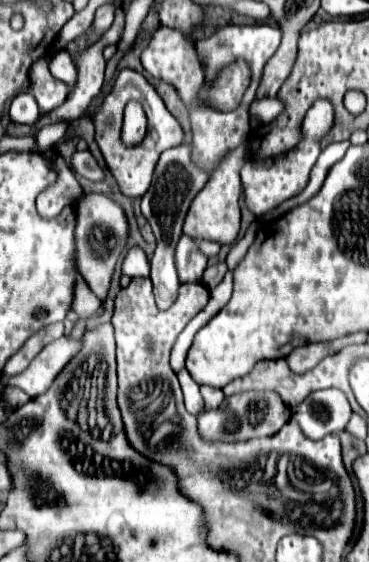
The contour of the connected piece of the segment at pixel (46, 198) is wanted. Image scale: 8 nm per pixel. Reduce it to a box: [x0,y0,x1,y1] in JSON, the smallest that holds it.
[36,157,83,219]

